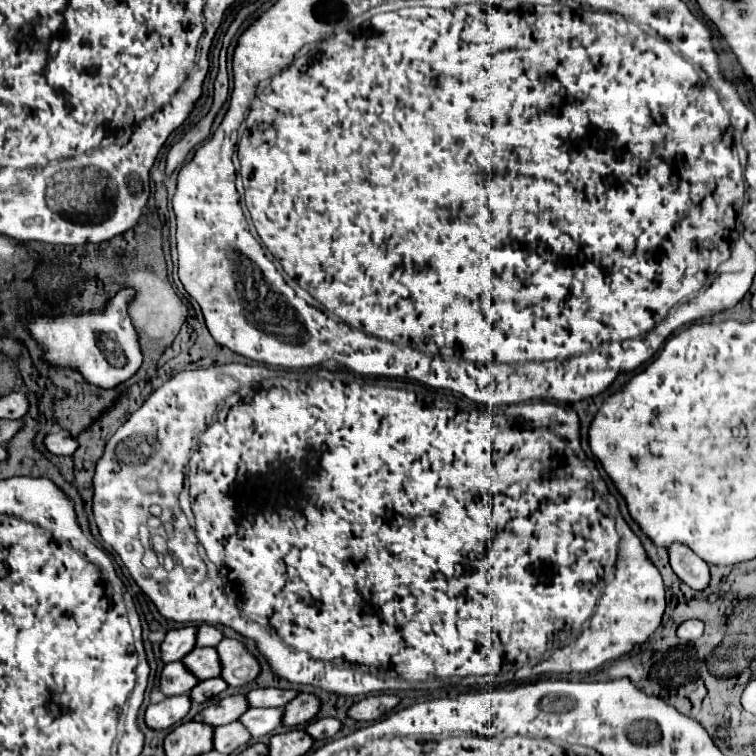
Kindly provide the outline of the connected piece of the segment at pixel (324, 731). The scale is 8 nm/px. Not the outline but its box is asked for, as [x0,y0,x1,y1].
[306,718,342,740]

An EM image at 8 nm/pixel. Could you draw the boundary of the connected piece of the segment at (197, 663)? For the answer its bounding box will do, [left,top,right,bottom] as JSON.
[182,648,220,680]

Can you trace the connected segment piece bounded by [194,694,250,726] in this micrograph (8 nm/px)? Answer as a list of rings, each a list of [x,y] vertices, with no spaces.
[[[236,694],[236,696],[228,696],[228,698],[220,700],[218,704],[204,708],[194,720],[206,722],[206,724],[212,724],[212,726],[222,726],[222,724],[230,724],[230,722],[238,720],[248,708],[250,706],[246,702],[246,696]]]

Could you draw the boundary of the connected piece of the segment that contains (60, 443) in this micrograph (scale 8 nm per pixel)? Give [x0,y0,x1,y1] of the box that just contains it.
[44,430,78,456]

